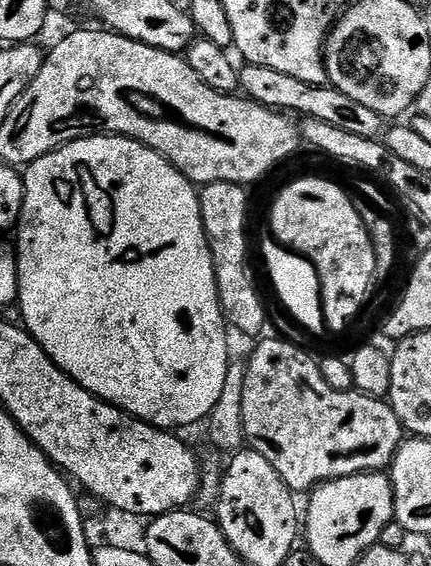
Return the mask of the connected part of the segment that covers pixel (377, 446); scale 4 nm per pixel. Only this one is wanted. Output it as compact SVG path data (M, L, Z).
M259 340L258 346L254 349L254 354L248 357L246 361L246 374L244 375L244 395L242 396L242 422L244 423L244 431L246 432L246 441L260 455L264 455L264 459L268 459L268 463L272 463L272 467L276 467L276 471L280 475L280 479L284 479L284 483L291 491L299 491L298 489L306 489L305 491L313 491L318 486L323 485L325 481L335 481L341 477L348 475L356 475L357 473L377 473L385 470L393 461L394 456L398 453L404 440L404 430L400 419L396 419L396 411L392 411L392 407L383 398L370 397L367 393L351 391L332 391L332 387L328 387L328 383L324 383L324 375L322 374L321 364L317 360L313 361L308 354L302 349L297 349L290 341L262 341Z

